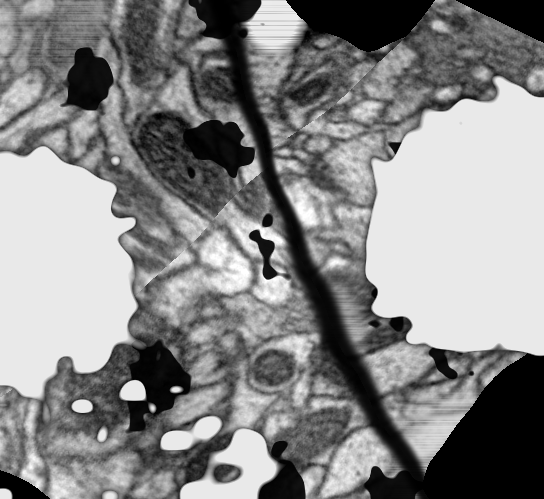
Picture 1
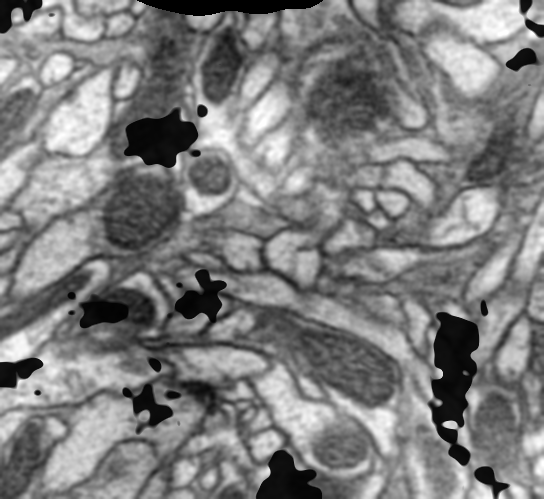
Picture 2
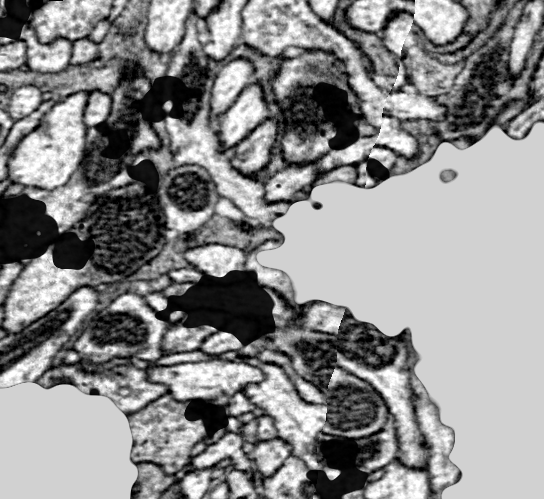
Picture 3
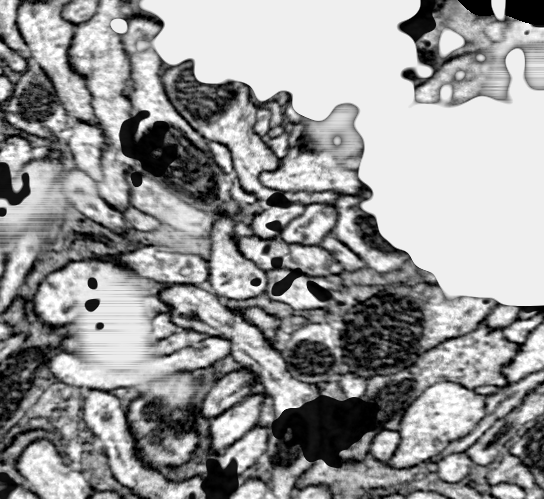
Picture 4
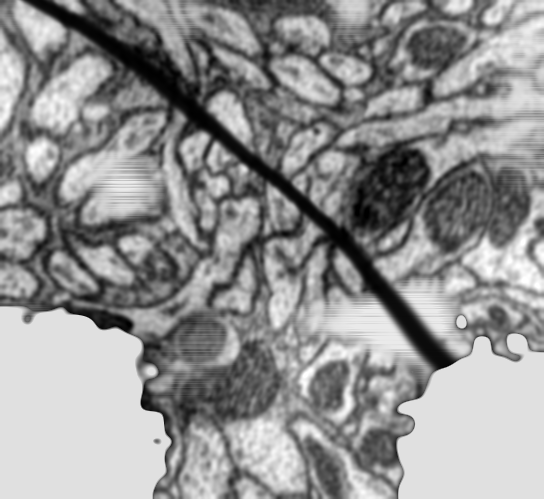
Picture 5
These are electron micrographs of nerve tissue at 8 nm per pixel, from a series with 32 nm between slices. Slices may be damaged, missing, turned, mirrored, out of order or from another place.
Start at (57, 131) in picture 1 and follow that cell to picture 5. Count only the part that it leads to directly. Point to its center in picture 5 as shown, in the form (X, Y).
(304, 144)

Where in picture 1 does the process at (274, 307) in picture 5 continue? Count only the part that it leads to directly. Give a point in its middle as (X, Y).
(272, 284)

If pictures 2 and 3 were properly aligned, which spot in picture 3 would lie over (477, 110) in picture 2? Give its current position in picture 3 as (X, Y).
(453, 61)

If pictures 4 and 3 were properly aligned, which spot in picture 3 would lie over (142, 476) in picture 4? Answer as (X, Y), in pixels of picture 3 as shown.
(328, 48)

